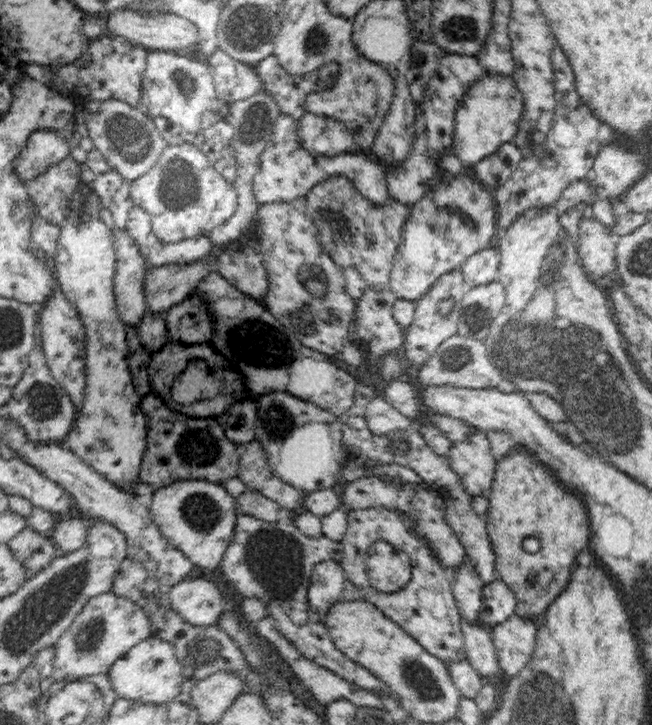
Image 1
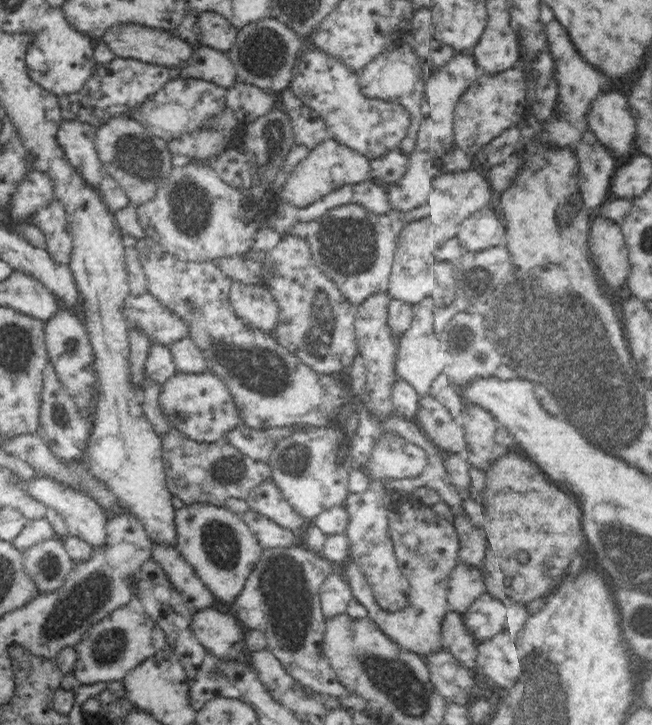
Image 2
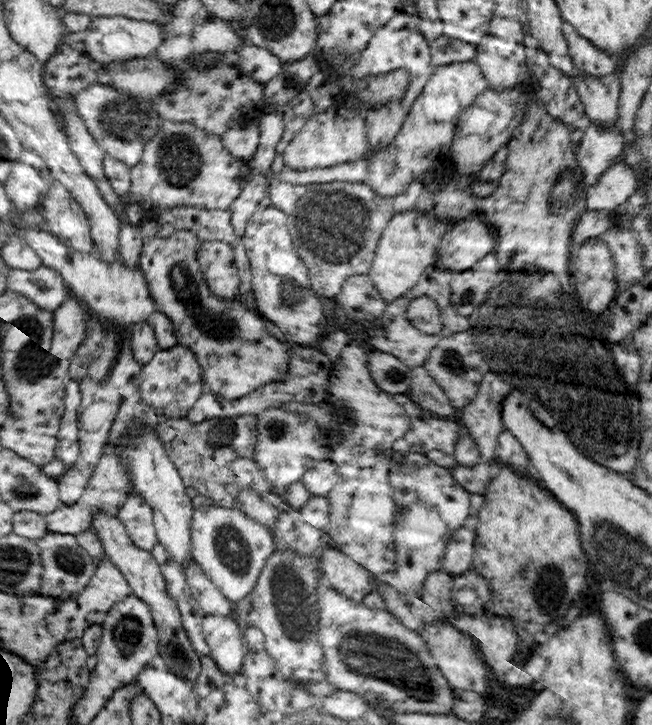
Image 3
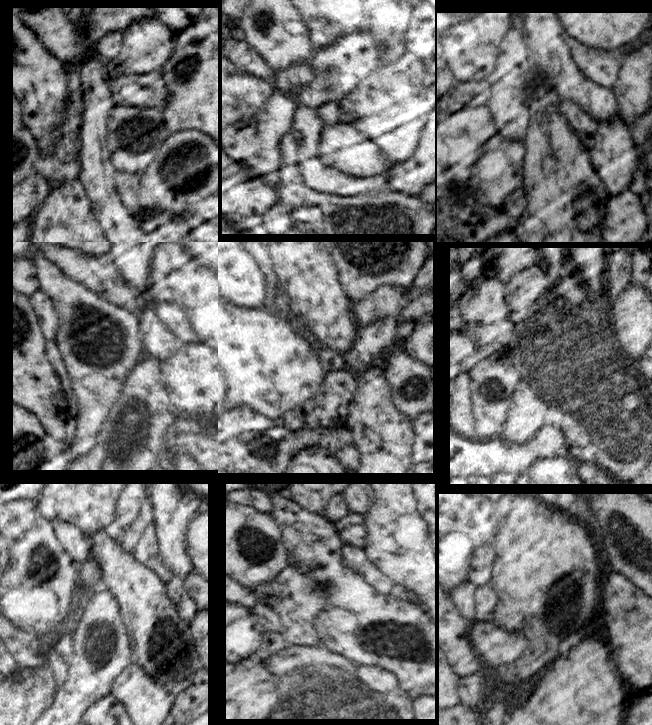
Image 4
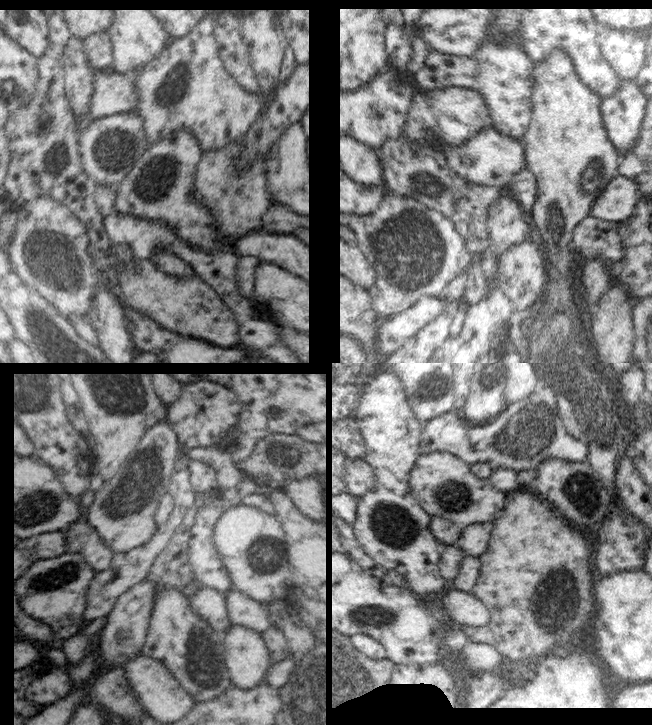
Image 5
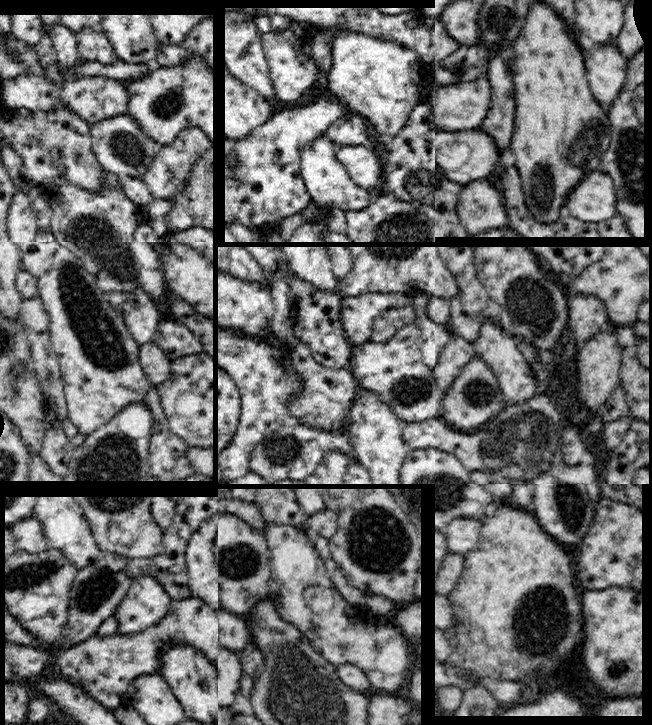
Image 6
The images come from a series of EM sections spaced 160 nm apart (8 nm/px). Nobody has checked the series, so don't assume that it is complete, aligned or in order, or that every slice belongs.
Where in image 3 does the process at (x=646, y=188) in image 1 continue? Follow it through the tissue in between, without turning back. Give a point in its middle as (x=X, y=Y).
(x=613, y=188)

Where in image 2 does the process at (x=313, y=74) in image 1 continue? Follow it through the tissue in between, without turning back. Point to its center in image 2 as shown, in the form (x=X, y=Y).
(x=310, y=129)

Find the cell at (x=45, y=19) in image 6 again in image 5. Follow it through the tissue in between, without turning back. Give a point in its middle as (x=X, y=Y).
(x=43, y=162)

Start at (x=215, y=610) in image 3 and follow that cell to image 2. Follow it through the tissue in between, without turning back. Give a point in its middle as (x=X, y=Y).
(x=188, y=584)

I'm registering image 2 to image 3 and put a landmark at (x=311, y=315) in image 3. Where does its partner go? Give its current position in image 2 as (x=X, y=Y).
(x=347, y=343)

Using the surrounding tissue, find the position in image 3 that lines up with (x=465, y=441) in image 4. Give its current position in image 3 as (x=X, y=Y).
(x=438, y=414)

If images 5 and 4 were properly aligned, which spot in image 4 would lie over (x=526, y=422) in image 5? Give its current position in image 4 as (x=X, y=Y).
(x=538, y=437)

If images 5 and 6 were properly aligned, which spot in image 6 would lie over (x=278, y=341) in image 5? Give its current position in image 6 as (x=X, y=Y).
(x=300, y=326)

